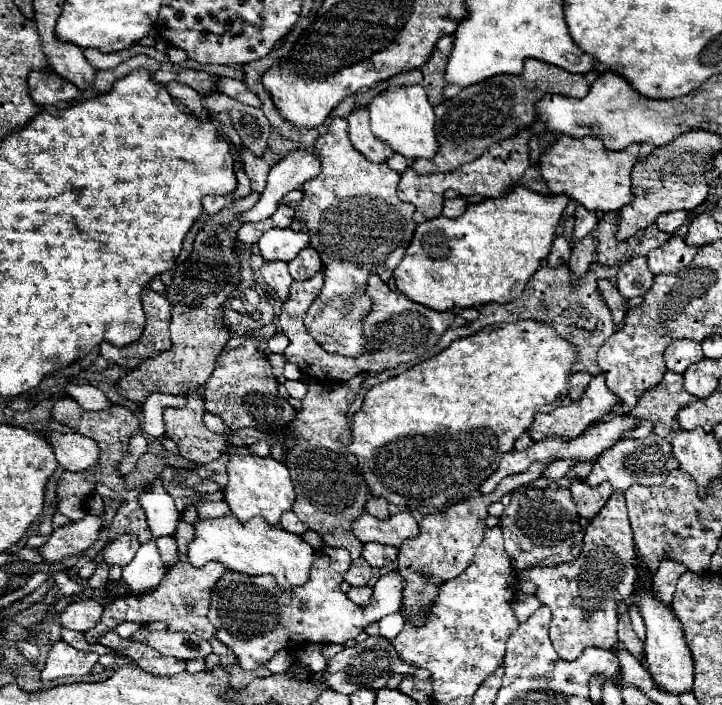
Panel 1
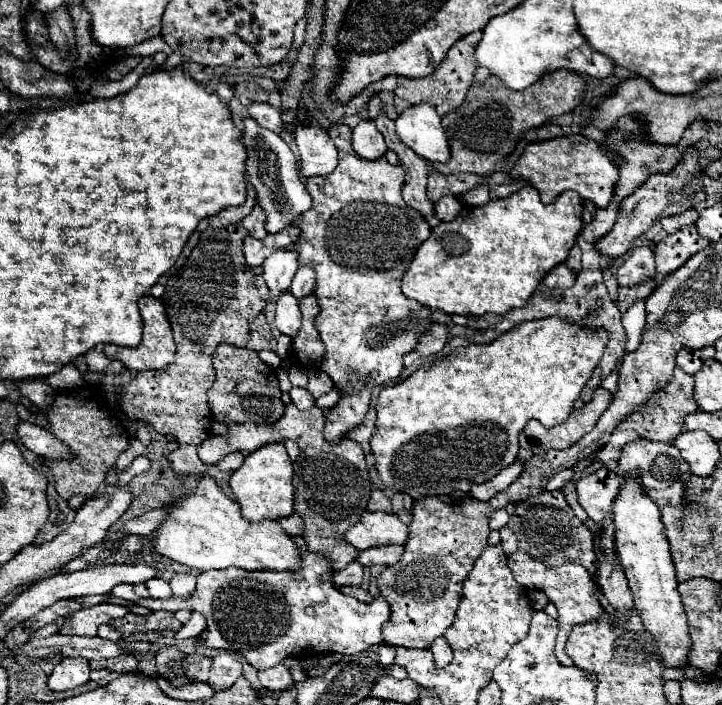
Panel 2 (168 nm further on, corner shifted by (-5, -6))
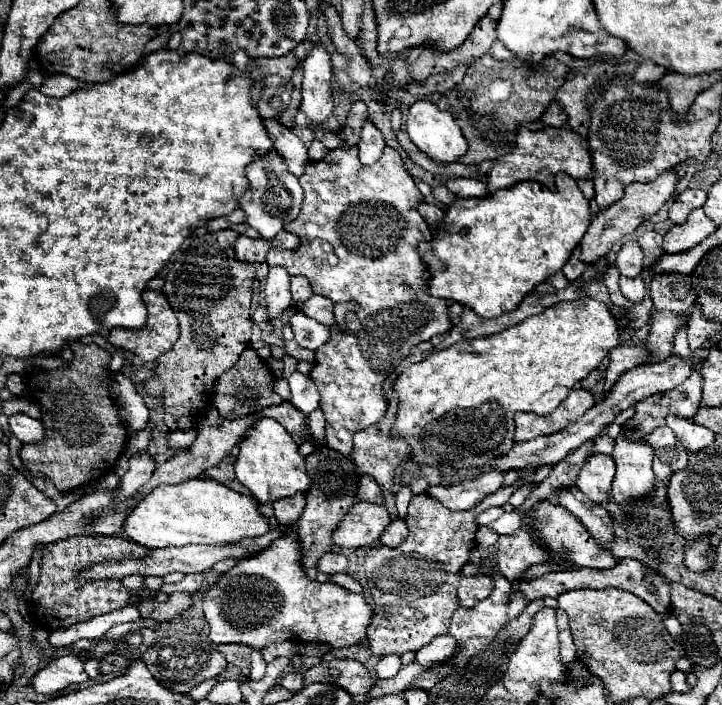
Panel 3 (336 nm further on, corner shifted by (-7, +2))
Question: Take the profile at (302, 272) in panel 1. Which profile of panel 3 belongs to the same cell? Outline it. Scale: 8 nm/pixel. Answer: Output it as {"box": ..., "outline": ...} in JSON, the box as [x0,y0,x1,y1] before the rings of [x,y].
{"box":[291,276,313,304],"outline":[[[295,276],[295,280],[291,280],[291,294],[297,304],[303,304],[305,300],[309,300],[313,296],[309,280],[303,276]]]}

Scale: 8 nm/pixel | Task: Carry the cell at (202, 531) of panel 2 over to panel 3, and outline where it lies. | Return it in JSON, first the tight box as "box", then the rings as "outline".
{"box":[123,480,269,548],"outline":[[[187,480],[181,484],[159,484],[153,488],[123,522],[123,534],[147,548],[167,548],[185,544],[223,544],[269,532],[267,518],[261,516],[257,500],[239,494],[215,480]]]}

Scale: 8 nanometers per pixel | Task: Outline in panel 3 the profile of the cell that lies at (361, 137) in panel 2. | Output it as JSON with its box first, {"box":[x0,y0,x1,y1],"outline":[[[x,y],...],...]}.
{"box":[357,122,385,164],"outline":[[[365,122],[361,128],[361,140],[357,144],[361,164],[375,164],[379,160],[383,148],[385,148],[383,134],[371,122]]]}

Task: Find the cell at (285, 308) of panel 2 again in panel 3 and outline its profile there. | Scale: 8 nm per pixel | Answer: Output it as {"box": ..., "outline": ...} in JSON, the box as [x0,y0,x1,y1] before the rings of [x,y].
{"box":[289,312,331,350],"outline":[[[295,312],[291,316],[289,324],[293,326],[295,342],[299,346],[303,346],[303,348],[309,348],[309,350],[321,348],[329,340],[329,336],[331,336],[331,330],[327,326],[319,324],[313,318],[307,318],[303,312]]]}

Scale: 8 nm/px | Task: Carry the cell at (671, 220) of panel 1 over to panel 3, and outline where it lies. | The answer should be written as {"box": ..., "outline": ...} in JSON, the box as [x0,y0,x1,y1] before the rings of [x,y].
{"box":[669,190,705,224],"outline":[[[683,190],[675,194],[669,208],[669,218],[673,220],[673,224],[683,224],[691,210],[701,208],[705,204],[705,198],[705,190]]]}

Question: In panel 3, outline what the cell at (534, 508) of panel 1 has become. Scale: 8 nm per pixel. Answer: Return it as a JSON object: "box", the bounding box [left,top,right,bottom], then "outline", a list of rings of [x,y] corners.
{"box":[527,500,619,570],"outline":[[[541,500],[535,506],[535,510],[527,512],[527,516],[533,518],[533,528],[543,538],[543,542],[547,544],[547,548],[551,548],[553,552],[565,554],[573,564],[587,566],[587,568],[599,568],[601,570],[601,568],[613,568],[619,562],[611,552],[607,552],[605,548],[601,548],[599,544],[595,544],[595,540],[591,540],[591,534],[577,520],[577,516],[573,516],[571,512],[567,512],[563,506],[551,504],[549,500]]]}

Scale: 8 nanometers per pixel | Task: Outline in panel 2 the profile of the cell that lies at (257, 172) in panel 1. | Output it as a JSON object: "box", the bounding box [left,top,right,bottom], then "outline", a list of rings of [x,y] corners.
{"box":[241,204,265,238],"outline":[[[255,204],[253,212],[249,216],[245,216],[245,220],[241,220],[241,224],[245,228],[249,228],[249,234],[255,238],[265,238],[265,214],[261,212],[261,206]]]}

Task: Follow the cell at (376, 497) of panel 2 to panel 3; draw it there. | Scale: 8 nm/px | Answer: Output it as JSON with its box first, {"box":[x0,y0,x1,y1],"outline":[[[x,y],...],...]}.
{"box":[357,474,383,504],"outline":[[[363,474],[359,480],[359,492],[357,492],[359,500],[367,500],[367,502],[375,502],[375,504],[383,504],[383,496],[381,496],[381,488],[375,484],[375,480],[371,480],[371,476]]]}

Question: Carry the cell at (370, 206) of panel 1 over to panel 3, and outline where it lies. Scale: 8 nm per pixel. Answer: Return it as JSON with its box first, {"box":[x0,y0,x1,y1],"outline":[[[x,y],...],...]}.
{"box":[265,146,451,456],"outline":[[[385,146],[379,162],[363,166],[357,158],[357,148],[335,148],[323,160],[309,162],[299,182],[305,192],[301,212],[293,222],[285,224],[285,230],[299,236],[301,244],[297,250],[273,248],[265,262],[269,268],[283,266],[289,276],[305,276],[315,294],[321,294],[335,304],[359,304],[359,310],[351,314],[351,320],[347,322],[347,334],[341,334],[337,326],[333,328],[329,342],[317,350],[315,366],[309,374],[321,392],[321,410],[327,420],[327,448],[349,456],[353,448],[353,434],[375,424],[375,420],[383,418],[387,410],[387,398],[383,394],[387,376],[395,372],[395,368],[409,356],[413,346],[423,340],[431,340],[437,334],[445,334],[451,328],[449,302],[443,298],[433,298],[427,292],[431,272],[427,272],[417,246],[419,242],[429,242],[433,232],[417,212],[423,196],[405,170],[397,150]]]}

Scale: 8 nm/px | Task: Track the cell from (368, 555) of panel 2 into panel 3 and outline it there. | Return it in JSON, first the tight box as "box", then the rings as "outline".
{"box":[379,518,407,548],"outline":[[[393,518],[391,524],[383,530],[383,536],[379,538],[379,542],[385,544],[385,546],[395,548],[395,546],[399,546],[405,538],[407,538],[407,526],[405,526],[405,522],[403,522],[401,518]]]}

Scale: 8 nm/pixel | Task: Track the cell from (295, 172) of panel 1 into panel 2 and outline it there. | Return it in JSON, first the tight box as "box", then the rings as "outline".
{"box":[295,124,337,178],"outline":[[[299,124],[295,130],[295,142],[299,148],[299,174],[303,178],[329,176],[337,166],[337,148],[329,140],[327,132],[315,124]]]}

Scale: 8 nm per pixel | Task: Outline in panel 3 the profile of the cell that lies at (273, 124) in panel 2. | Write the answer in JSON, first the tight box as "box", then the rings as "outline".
{"box":[265,120,309,178],"outline":[[[265,120],[265,128],[273,136],[273,146],[275,150],[279,150],[279,156],[283,156],[291,174],[299,178],[305,172],[305,166],[309,162],[305,144],[299,140],[299,136],[295,136],[293,130],[285,128],[275,120]]]}

